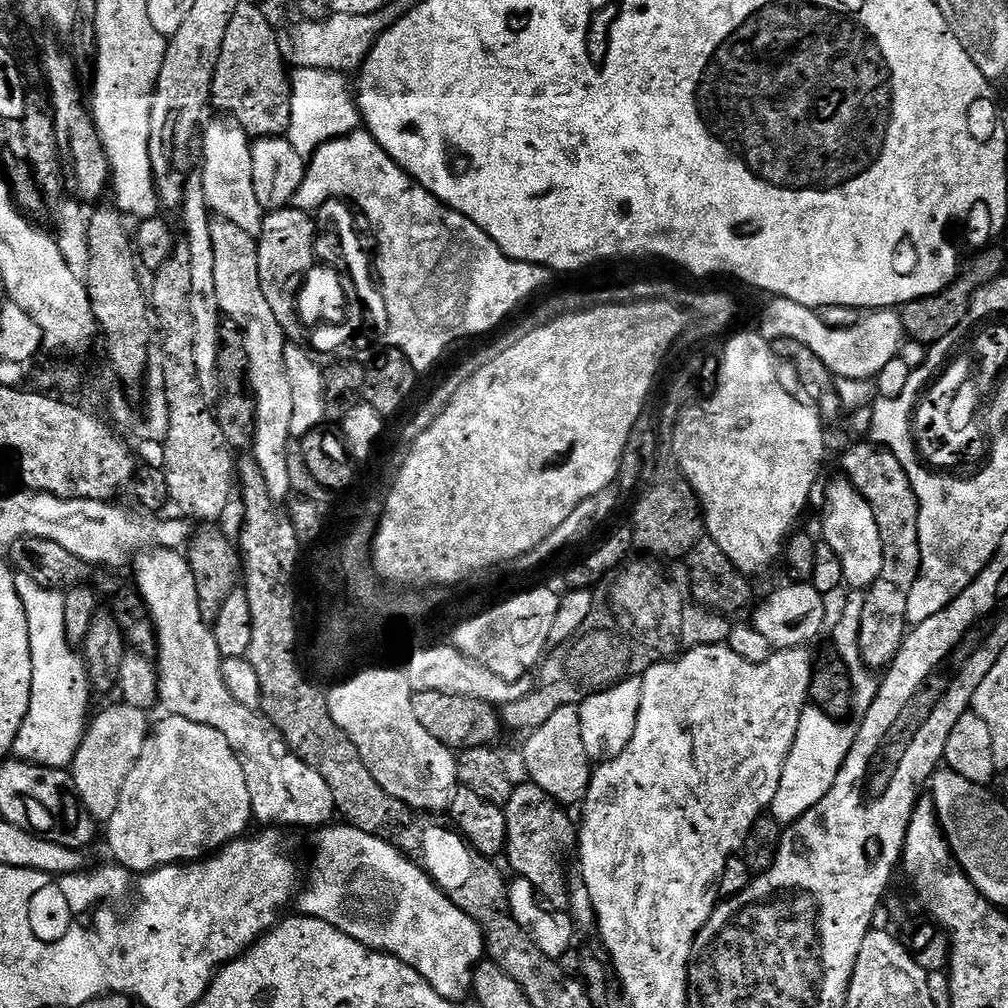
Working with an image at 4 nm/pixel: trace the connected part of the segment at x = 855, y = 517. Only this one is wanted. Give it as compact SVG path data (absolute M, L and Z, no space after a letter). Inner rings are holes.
M838 474L826 488L828 508L822 514L822 540L828 544L842 562L847 587L866 590L882 572L882 540L877 519L870 504L847 476Z

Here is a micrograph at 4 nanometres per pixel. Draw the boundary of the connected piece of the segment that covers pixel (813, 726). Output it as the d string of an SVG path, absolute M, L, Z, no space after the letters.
M805 707L798 722L794 746L782 770L782 782L778 782L778 794L774 794L772 799L770 814L780 825L794 823L802 818L802 814L806 814L806 810L818 806L818 802L830 794L830 786L834 786L834 778L838 778L838 770L842 770L856 741L856 728L850 725L830 718L818 707Z

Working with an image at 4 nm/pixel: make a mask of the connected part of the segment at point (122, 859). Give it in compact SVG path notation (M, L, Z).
M171 714L165 715L163 718L165 720L157 728L155 725L149 731L148 740L142 746L142 754L138 758L134 770L130 770L130 774L126 778L126 786L122 786L120 791L118 810L114 810L114 818L110 818L106 822L108 848L112 851L113 858L116 859L113 861L133 874L153 872L155 868L164 868L168 864L182 864L205 859L219 852L225 844L231 844L233 840L241 839L249 831L248 823L253 823L254 820L250 806L250 790L246 790L246 774L242 774L242 766L238 762L234 750L230 750L230 742L226 742L226 738L222 738L222 734L218 734L218 730L214 730L210 726L202 726L198 722L190 722L186 718Z

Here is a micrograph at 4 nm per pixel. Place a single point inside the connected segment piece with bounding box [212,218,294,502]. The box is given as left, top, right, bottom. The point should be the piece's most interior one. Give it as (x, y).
(240, 295)

